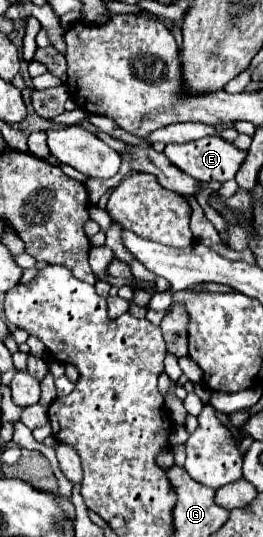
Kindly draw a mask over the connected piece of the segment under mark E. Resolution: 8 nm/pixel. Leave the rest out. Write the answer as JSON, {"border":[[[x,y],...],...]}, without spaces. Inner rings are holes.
{"border":[[[207,136],[207,138],[199,138],[193,142],[185,142],[185,144],[167,144],[163,154],[185,174],[201,180],[201,182],[227,182],[231,178],[235,178],[237,170],[241,168],[247,152],[237,150],[233,144],[225,142],[219,136]]]}

